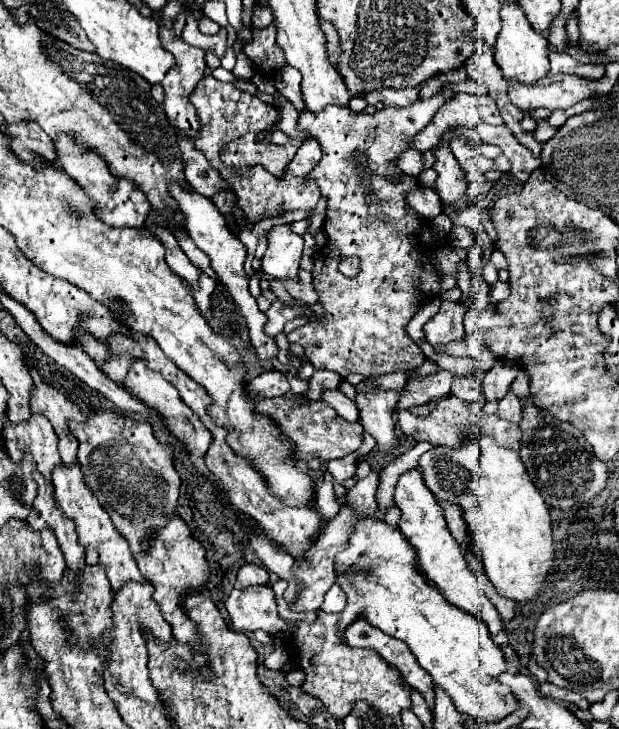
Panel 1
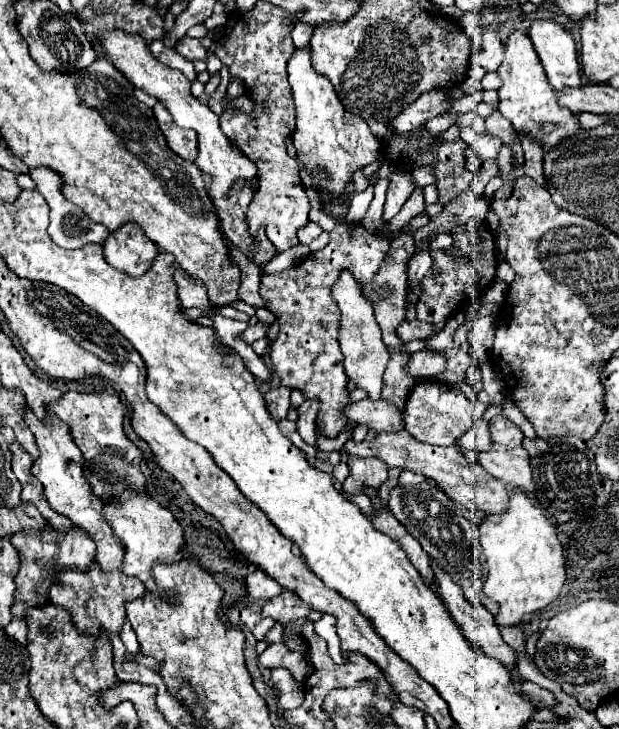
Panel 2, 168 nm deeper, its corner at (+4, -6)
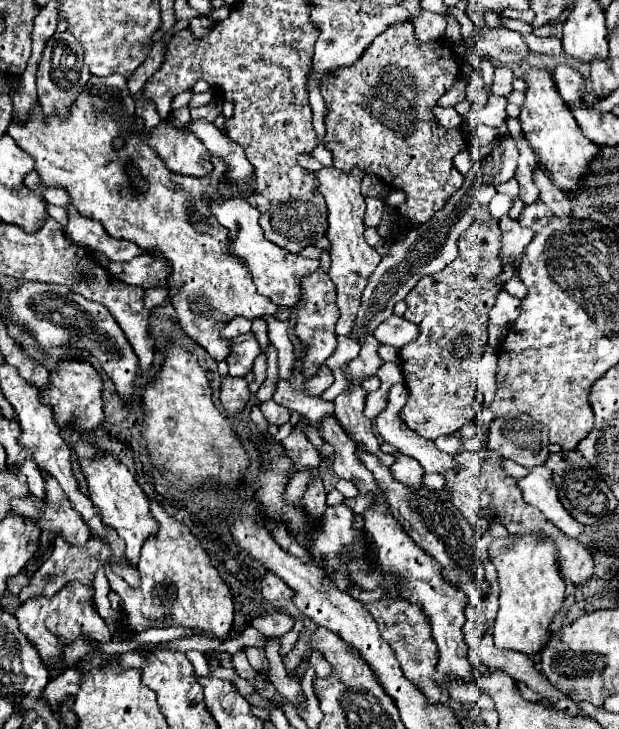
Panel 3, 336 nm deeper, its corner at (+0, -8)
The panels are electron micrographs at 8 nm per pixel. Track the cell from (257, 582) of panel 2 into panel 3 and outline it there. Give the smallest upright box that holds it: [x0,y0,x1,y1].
[260,572,292,601]

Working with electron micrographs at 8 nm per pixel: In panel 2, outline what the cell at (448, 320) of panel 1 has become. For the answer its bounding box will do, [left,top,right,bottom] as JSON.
[396,319,436,343]

